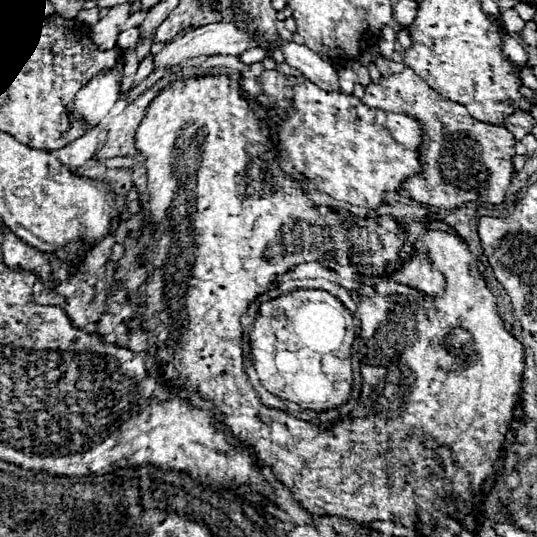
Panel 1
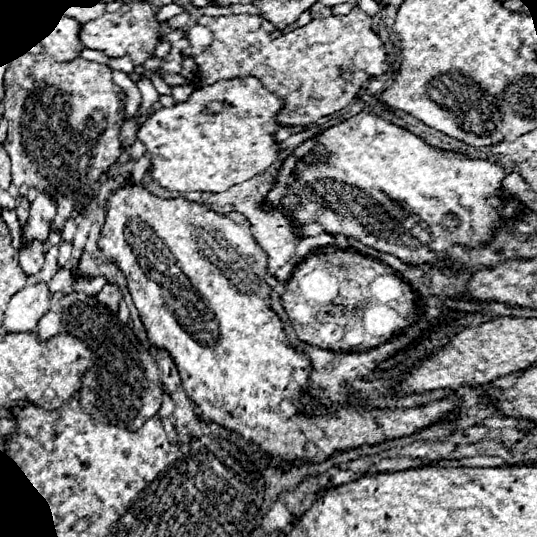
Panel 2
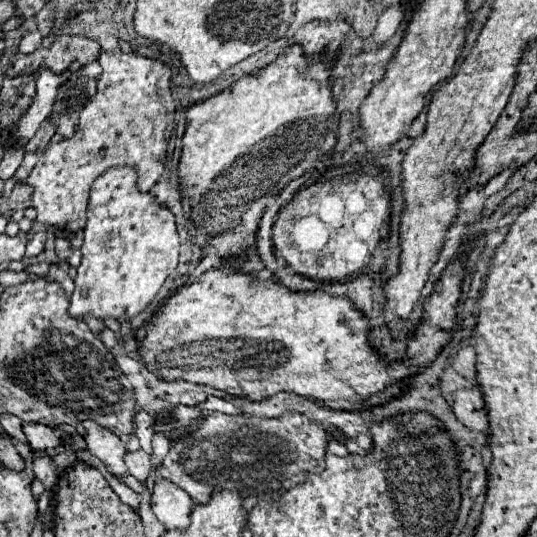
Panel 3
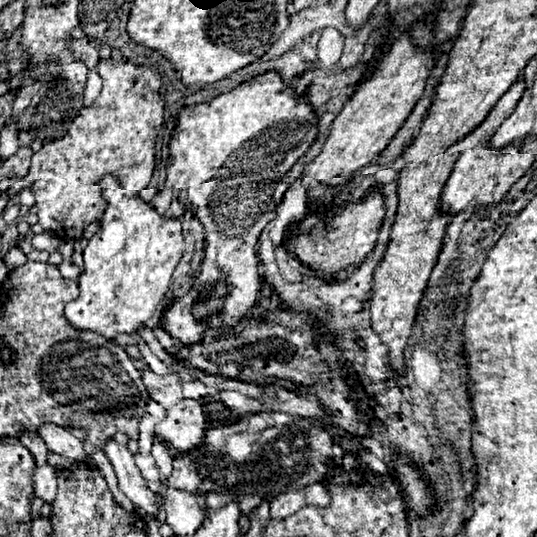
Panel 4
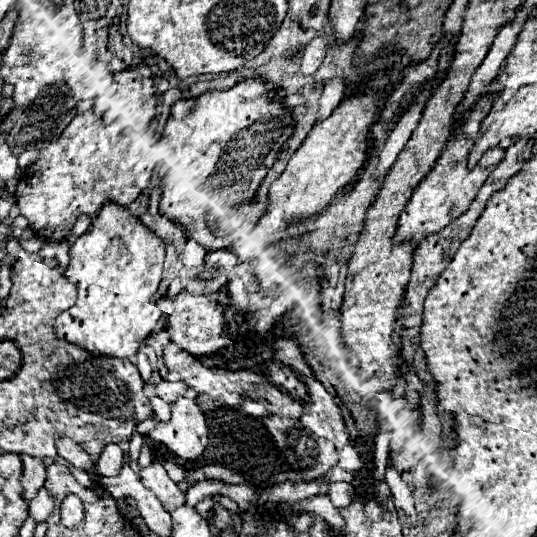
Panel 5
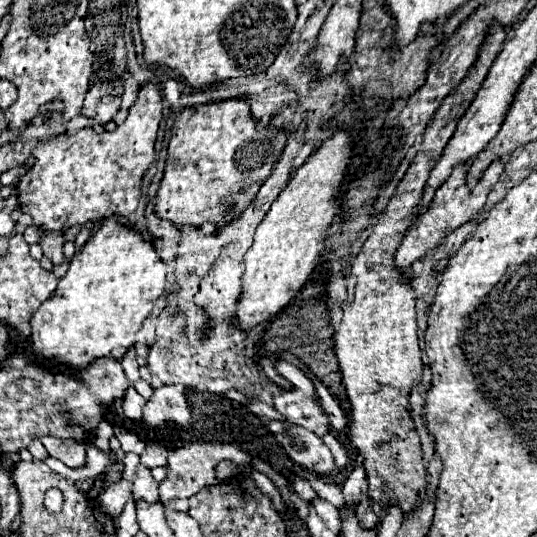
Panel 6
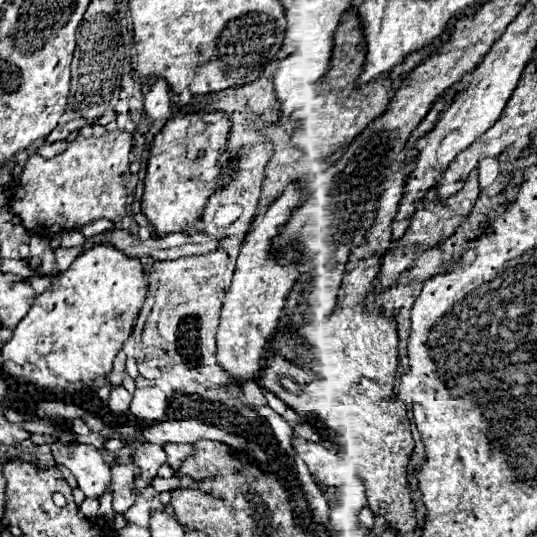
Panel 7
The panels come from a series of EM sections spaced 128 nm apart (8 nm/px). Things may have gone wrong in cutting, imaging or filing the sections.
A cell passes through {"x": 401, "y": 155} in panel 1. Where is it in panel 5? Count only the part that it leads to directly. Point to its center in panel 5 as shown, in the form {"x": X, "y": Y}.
{"x": 114, "y": 270}

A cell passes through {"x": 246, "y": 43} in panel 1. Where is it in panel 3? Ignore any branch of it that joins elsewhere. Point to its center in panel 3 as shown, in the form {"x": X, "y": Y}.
{"x": 99, "y": 440}

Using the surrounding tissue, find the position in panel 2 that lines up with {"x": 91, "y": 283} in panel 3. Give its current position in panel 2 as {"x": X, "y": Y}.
{"x": 157, "y": 129}

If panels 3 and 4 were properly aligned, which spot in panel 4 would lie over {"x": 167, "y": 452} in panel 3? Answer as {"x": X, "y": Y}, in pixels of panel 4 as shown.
{"x": 174, "y": 452}

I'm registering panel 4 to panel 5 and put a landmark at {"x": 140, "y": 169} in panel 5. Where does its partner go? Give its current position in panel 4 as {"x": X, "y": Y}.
{"x": 137, "y": 169}

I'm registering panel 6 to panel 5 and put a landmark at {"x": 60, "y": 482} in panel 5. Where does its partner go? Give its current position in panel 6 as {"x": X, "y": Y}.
{"x": 49, "y": 476}

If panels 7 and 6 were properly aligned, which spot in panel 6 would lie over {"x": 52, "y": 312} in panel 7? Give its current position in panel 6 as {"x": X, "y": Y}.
{"x": 60, "y": 306}

